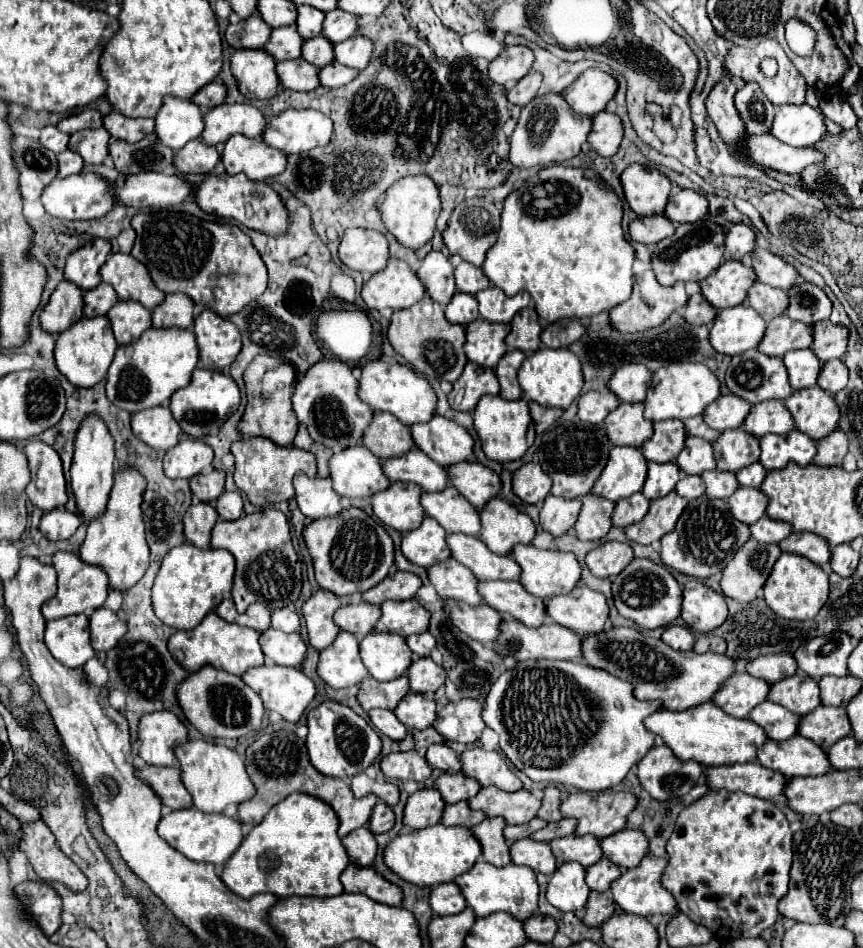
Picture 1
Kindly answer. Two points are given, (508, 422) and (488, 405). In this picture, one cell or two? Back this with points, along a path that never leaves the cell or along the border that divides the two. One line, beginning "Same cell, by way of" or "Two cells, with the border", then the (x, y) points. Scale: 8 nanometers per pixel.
Same cell, by way of (500, 420)

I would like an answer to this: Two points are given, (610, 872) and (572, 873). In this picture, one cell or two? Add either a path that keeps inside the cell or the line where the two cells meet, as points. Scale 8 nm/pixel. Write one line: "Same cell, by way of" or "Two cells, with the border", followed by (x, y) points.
Two cells, with the border (586, 869), (585, 882), (592, 891)

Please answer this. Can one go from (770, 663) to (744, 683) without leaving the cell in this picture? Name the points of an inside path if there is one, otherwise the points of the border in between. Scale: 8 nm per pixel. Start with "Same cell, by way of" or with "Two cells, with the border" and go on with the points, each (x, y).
Two cells, with the border (747, 672), (751, 674), (751, 676), (755, 676), (755, 678), (766, 680), (770, 685)

